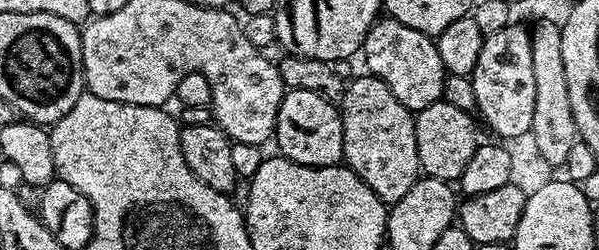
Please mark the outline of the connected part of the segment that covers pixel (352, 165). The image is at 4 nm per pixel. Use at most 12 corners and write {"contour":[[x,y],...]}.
{"contour":[[357,74],[343,162],[385,205],[421,178],[413,112]]}

